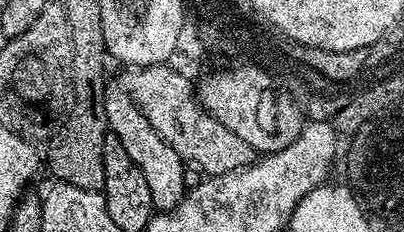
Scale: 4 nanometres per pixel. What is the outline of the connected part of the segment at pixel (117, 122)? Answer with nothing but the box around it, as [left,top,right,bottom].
[103,87,187,212]

